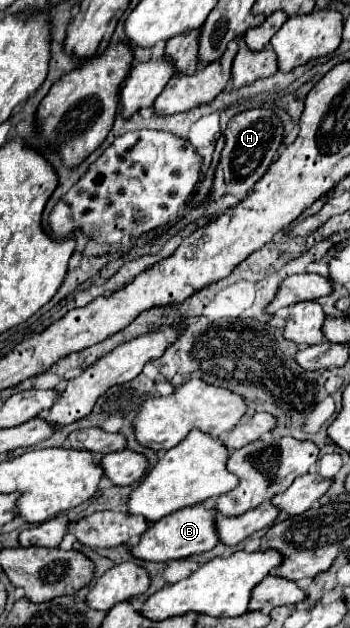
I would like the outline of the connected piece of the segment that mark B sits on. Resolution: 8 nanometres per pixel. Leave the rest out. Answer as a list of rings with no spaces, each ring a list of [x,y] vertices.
[[[203,502],[197,506],[187,506],[185,510],[177,510],[161,518],[159,522],[153,522],[149,530],[141,536],[139,544],[133,546],[131,552],[133,556],[147,560],[147,562],[169,562],[175,558],[185,558],[185,556],[207,552],[215,548],[215,544],[219,542],[215,518],[217,518],[217,508],[205,508]]]

